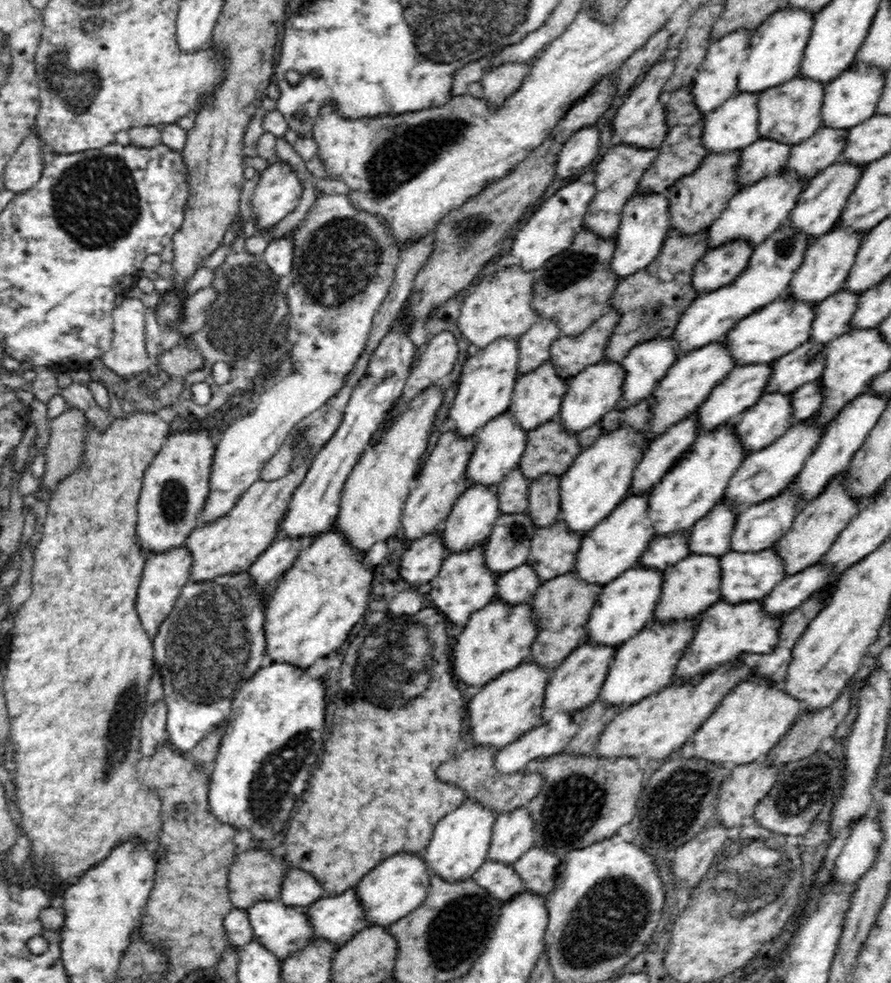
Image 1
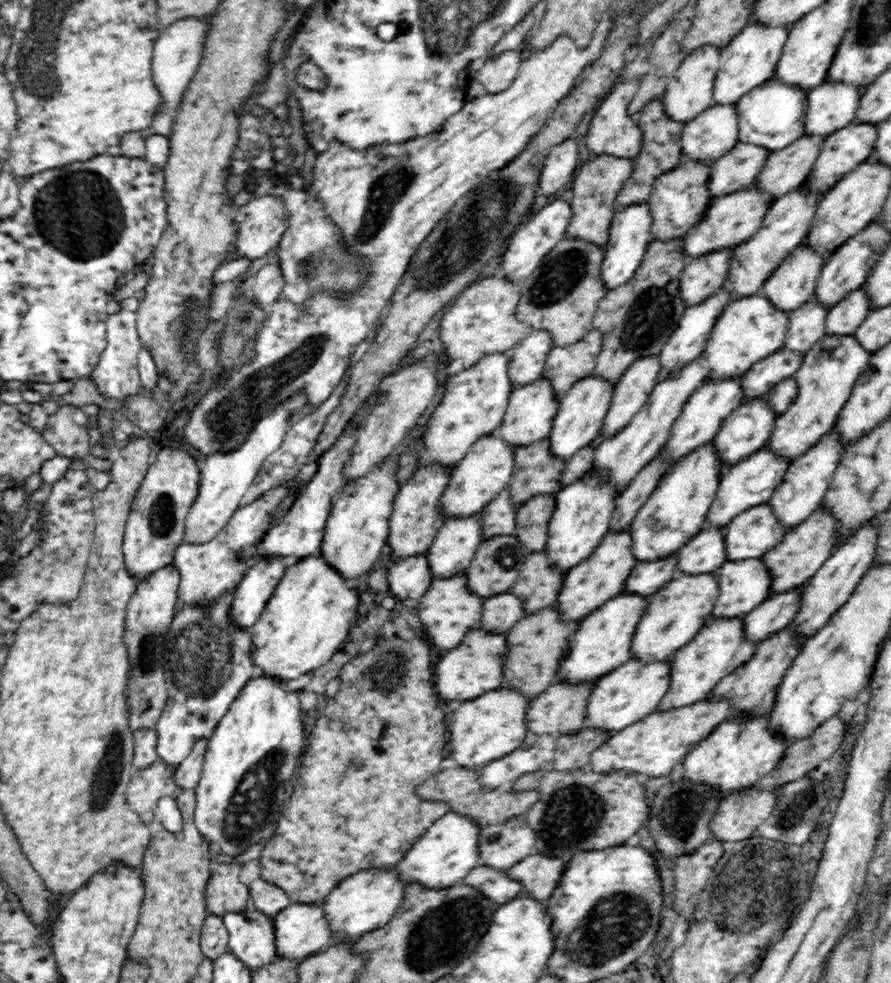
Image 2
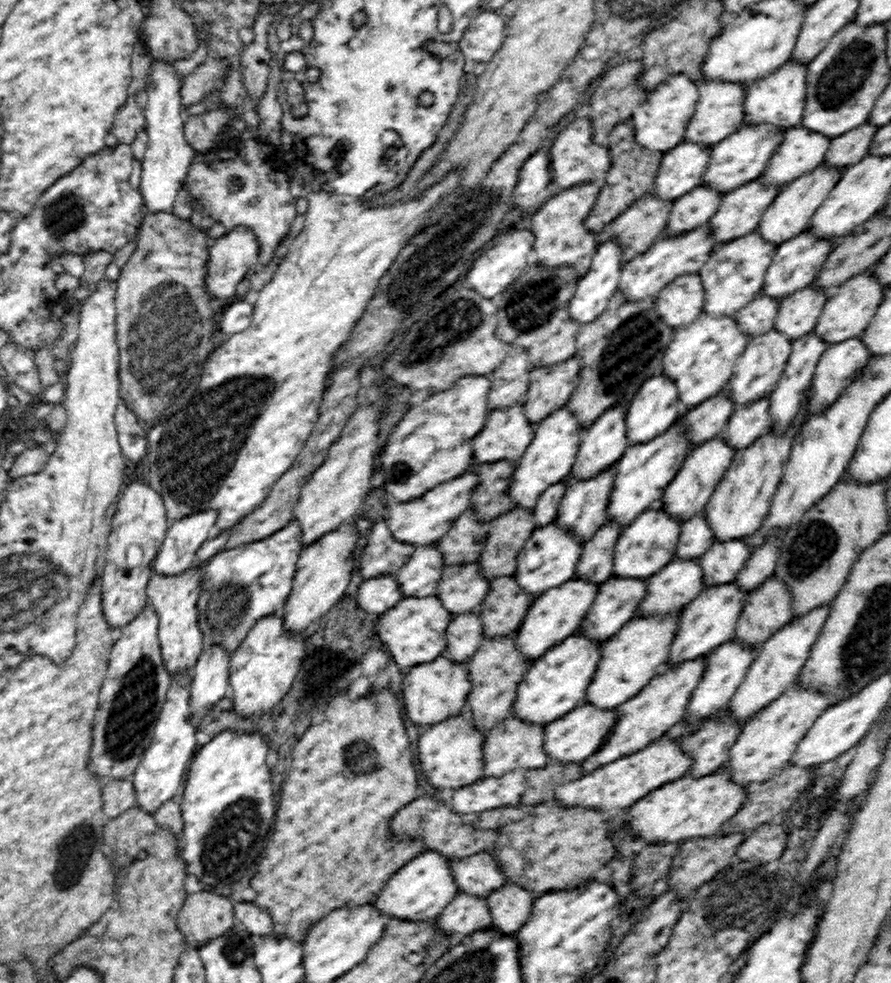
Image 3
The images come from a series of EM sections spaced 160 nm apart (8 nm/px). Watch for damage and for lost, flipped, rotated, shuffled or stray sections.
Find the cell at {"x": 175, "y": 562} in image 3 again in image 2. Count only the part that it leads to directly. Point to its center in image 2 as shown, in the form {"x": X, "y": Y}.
{"x": 224, "y": 478}

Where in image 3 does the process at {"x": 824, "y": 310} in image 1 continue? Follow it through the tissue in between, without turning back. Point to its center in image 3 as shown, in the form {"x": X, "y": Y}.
{"x": 757, "y": 373}

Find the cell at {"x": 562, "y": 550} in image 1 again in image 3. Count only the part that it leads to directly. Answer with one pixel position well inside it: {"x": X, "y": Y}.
{"x": 500, "y": 614}

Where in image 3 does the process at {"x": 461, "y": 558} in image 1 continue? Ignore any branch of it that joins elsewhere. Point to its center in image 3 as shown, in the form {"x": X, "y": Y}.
{"x": 416, "y": 631}

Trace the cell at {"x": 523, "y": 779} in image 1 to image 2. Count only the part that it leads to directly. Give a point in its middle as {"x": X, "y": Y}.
{"x": 461, "y": 787}

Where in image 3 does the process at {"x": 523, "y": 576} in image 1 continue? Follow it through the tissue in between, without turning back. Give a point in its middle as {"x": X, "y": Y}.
{"x": 465, "y": 632}

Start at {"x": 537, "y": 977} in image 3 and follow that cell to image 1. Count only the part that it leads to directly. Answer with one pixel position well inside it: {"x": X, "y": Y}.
{"x": 606, "y": 905}

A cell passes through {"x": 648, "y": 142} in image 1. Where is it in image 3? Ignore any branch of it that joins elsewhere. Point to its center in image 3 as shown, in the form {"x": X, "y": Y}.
{"x": 575, "y": 157}

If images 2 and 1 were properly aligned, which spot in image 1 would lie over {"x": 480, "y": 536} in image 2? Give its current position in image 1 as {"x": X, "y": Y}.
{"x": 481, "y": 527}

